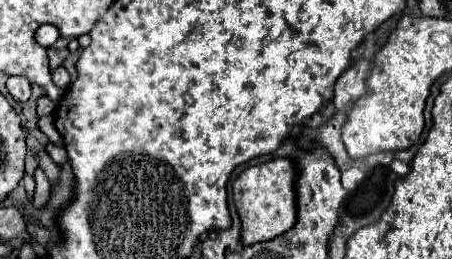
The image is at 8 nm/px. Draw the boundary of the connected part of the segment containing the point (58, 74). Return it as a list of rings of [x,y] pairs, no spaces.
[[[59,65],[59,67],[53,71],[53,83],[55,83],[57,87],[61,87],[61,89],[67,89],[67,87],[69,87],[71,75],[69,75],[69,71],[67,71],[63,65]]]

